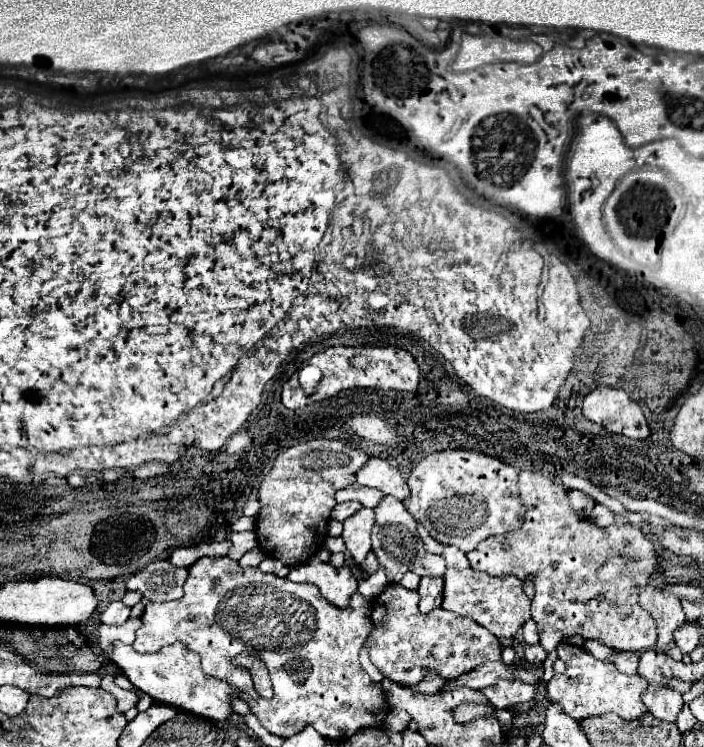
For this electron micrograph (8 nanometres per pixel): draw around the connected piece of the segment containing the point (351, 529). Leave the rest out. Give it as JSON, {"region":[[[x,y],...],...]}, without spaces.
{"region":[[[362,508],[360,512],[356,512],[348,520],[344,520],[342,538],[346,542],[348,552],[356,560],[356,564],[362,564],[370,552],[372,526],[374,526],[374,512],[370,508]]]}

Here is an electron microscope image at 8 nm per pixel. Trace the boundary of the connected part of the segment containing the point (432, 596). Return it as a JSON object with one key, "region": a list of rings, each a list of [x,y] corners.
{"region":[[[422,578],[420,580],[420,610],[430,612],[442,604],[442,578]]]}

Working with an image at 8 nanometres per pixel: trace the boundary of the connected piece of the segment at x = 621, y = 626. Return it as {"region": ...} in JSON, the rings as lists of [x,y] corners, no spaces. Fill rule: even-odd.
{"region":[[[524,470],[518,476],[518,490],[520,500],[526,508],[526,516],[522,520],[522,526],[514,532],[508,532],[506,536],[490,536],[478,544],[472,552],[468,552],[470,566],[474,570],[486,572],[490,576],[504,576],[514,574],[520,580],[528,574],[534,574],[534,602],[532,602],[532,618],[536,620],[540,628],[540,644],[546,652],[552,652],[558,642],[562,642],[566,636],[578,634],[584,640],[594,638],[604,642],[606,646],[614,650],[626,650],[626,652],[640,652],[648,650],[656,644],[656,624],[652,620],[652,626],[648,626],[648,616],[638,604],[638,594],[642,592],[651,574],[654,572],[654,556],[652,556],[652,544],[648,544],[642,531],[629,524],[621,526],[612,524],[606,528],[598,528],[590,524],[588,520],[578,518],[570,504],[568,494],[564,488],[548,480],[546,476],[538,472]],[[608,556],[628,556],[632,558],[632,570],[624,572],[620,578],[612,580],[612,584],[600,584],[596,580],[596,568],[608,558]]]}

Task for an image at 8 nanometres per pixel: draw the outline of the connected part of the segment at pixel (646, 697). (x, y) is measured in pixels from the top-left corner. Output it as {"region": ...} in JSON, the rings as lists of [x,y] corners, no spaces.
{"region":[[[648,686],[648,690],[642,694],[642,700],[648,708],[650,714],[654,714],[658,720],[666,720],[666,722],[676,722],[676,716],[680,712],[680,708],[684,706],[682,696],[666,686]]]}

